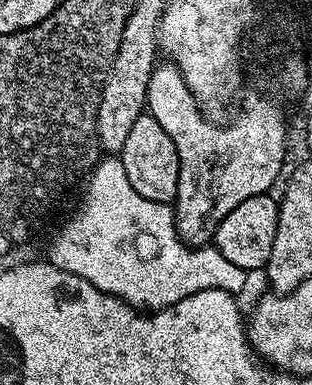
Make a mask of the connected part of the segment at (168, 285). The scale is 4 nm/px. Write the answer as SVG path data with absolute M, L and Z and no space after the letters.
M119 158L101 159L92 169L86 180L78 211L72 218L73 220L53 238L47 259L70 274L78 274L78 278L86 278L86 282L98 286L98 290L124 300L137 310L166 310L174 306L174 302L190 298L190 294L198 294L211 288L240 294L248 284L249 273L234 266L234 262L226 262L226 258L222 258L215 246L192 247L185 244L176 229L173 205L150 202L142 198L142 194L138 194L138 190L130 186L130 178L126 178L126 166L122 166Z

